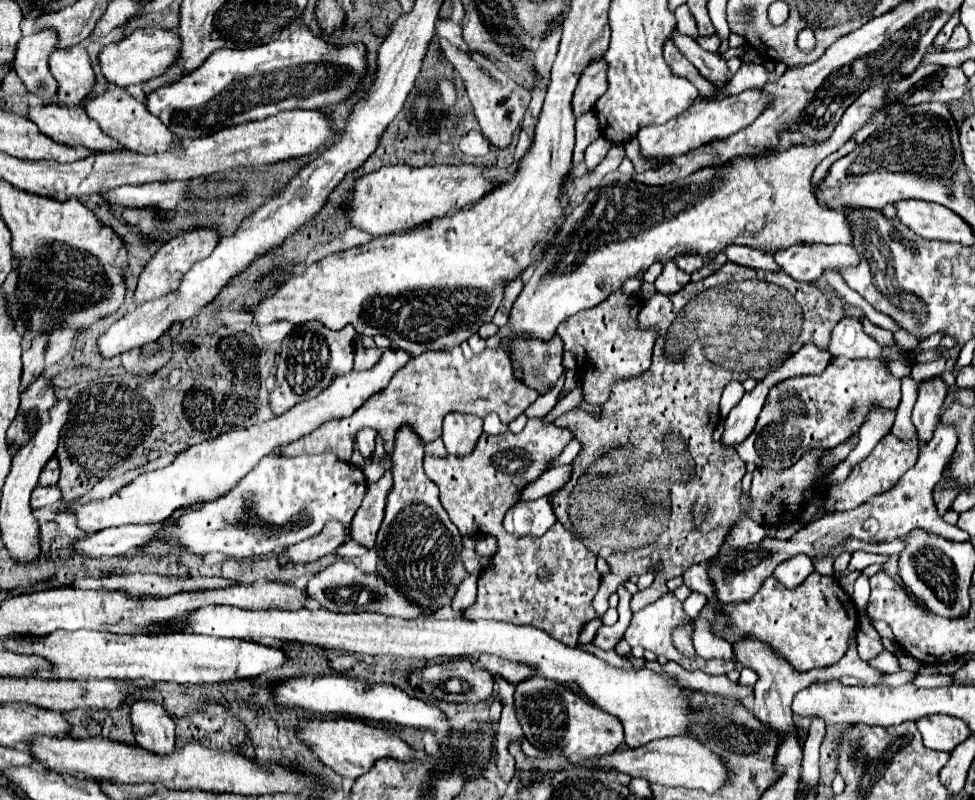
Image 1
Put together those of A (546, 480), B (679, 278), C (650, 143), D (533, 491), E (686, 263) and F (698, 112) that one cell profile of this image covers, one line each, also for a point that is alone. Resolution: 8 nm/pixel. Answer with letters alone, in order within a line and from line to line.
A D
B
C F
E

